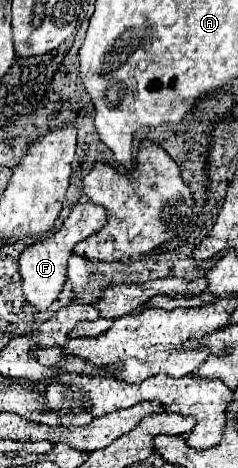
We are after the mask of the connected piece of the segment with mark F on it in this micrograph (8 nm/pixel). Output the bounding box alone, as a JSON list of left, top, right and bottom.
[20,197,106,311]

